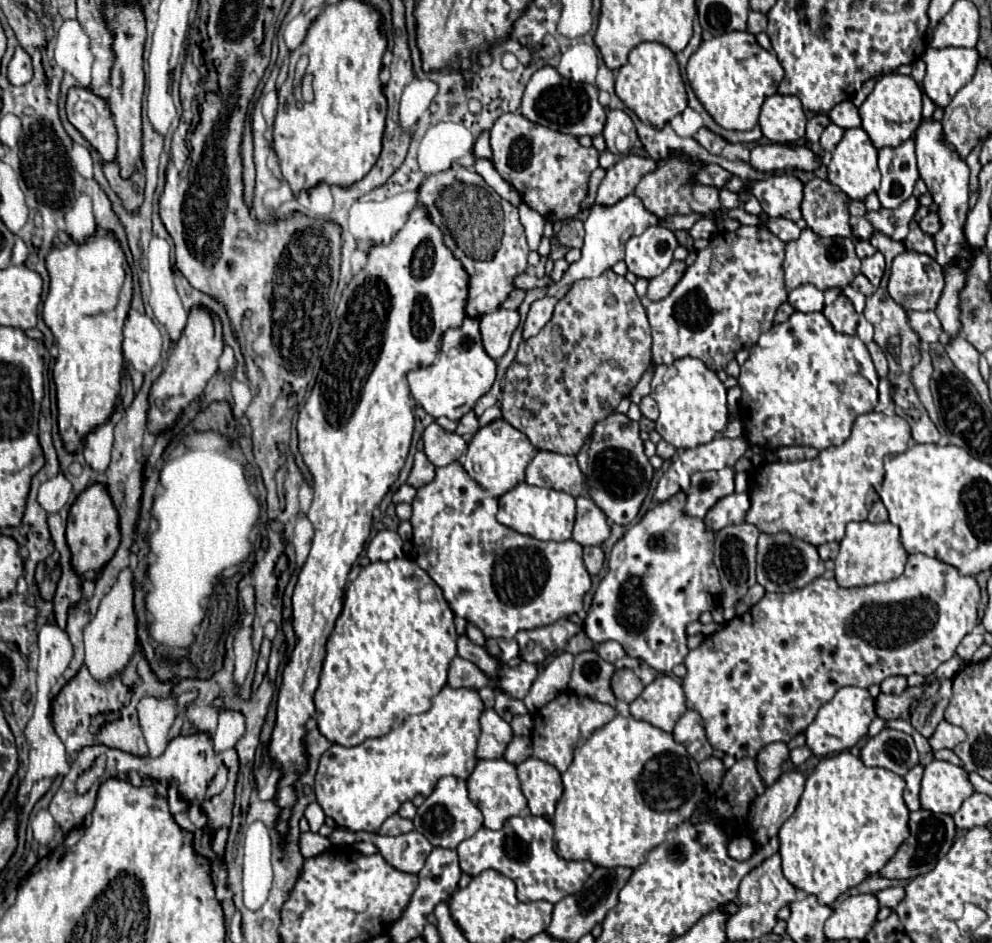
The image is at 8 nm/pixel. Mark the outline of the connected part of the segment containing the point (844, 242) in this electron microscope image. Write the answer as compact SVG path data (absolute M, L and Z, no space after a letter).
M803 229L801 237L797 241L787 243L787 255L785 255L785 287L787 291L811 283L815 287L819 287L821 291L831 289L831 287L847 287L849 283L853 283L855 275L859 273L859 259L855 255L855 245L851 239L841 239L841 237L831 237L831 239L823 239L817 233L813 233L811 229Z

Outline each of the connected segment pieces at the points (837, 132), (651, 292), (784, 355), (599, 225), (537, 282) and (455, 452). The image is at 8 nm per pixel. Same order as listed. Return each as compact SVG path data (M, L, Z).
M829 123L829 127L823 131L823 135L821 135L821 147L823 147L823 151L833 151L835 147L837 147L837 143L843 139L843 129L841 127L837 127L835 123Z
M673 261L659 277L653 277L649 281L647 297L651 301L659 301L659 299L667 297L671 293L671 289L675 287L675 283L683 277L683 271L685 271L685 263L683 261Z
M793 313L785 323L773 325L751 347L749 359L741 365L739 375L741 401L739 419L749 443L759 447L809 445L819 451L841 445L859 415L871 413L877 403L879 377L865 343L857 335L837 333L823 313Z
M627 195L625 199L617 201L615 205L593 203L589 207L589 217L583 221L583 227L585 227L585 245L581 249L581 259L569 265L567 273L559 281L559 287L571 287L579 279L603 275L603 271L611 269L617 261L623 259L623 247L625 247L627 239L633 237L633 235L641 235L649 225L659 225L661 223L661 225L667 225L671 231L679 231L679 229L689 231L695 225L697 219L699 219L699 215L673 215L671 219L661 219L659 221L655 215L651 215L643 207L641 199L635 197L635 195Z
M548 259L545 266L545 274L543 277L537 275L529 275L529 273L521 273L515 277L513 281L513 289L521 289L521 291L529 291L529 289L537 289L543 287L547 281L550 281L550 272L553 269L554 261Z
M431 423L425 429L423 443L425 443L425 455L435 467L445 467L453 461L459 461L459 457L467 449L467 443L461 435L445 431L437 423Z

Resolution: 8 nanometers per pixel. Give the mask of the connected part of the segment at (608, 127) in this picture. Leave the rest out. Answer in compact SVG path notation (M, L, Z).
M609 111L607 113L607 123L605 123L605 129L603 129L603 137L607 141L607 149L615 155L619 155L619 149L617 149L617 137L619 135L627 135L631 141L637 139L637 133L635 133L635 125L631 121L631 117L625 113L625 111Z

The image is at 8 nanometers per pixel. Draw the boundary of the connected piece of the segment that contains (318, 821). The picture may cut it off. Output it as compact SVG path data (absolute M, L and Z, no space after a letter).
M311 803L311 805L305 809L305 819L309 821L311 831L317 833L319 827L325 823L325 813L323 813L323 809L321 809L317 803Z

